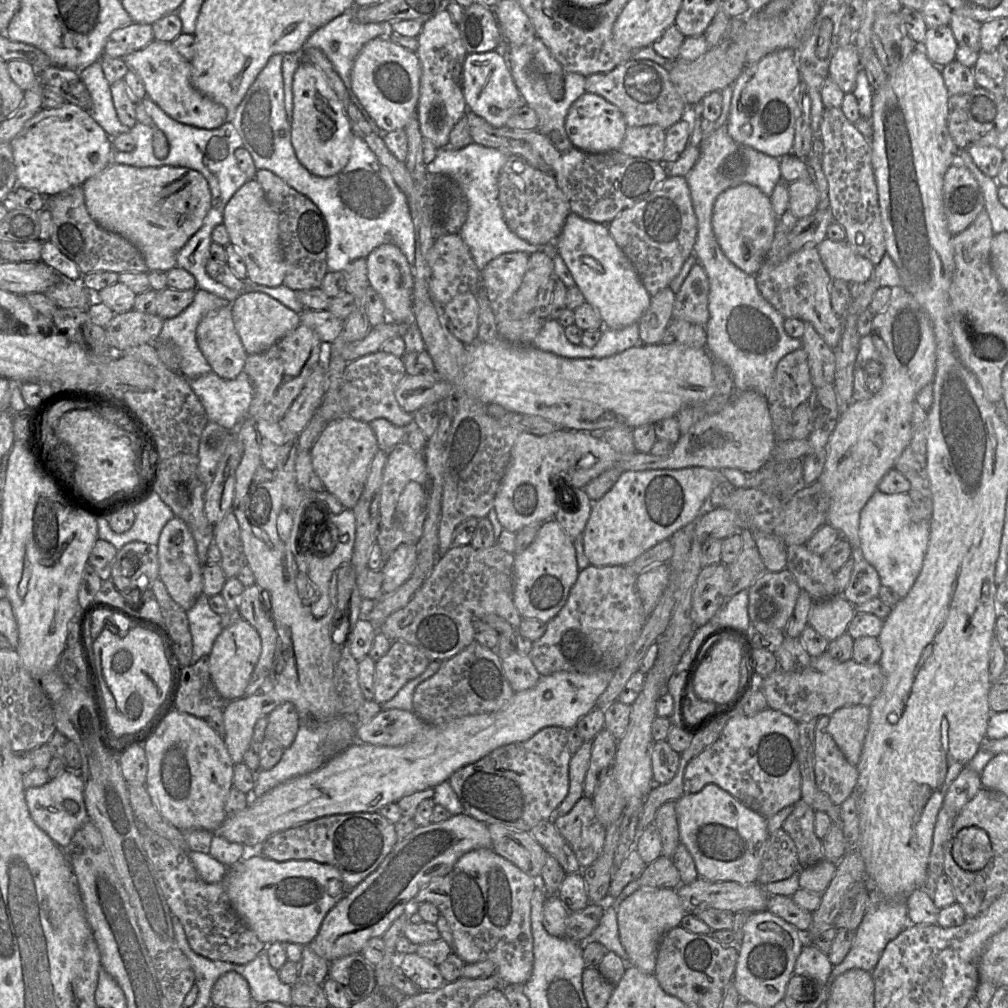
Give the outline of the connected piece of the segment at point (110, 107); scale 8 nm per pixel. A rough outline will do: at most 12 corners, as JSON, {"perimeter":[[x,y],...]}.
{"perimeter":[[101,60],[79,71],[88,111],[111,138],[128,131],[118,119]]}

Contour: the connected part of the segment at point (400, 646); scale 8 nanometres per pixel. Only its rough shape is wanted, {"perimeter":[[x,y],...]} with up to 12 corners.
{"perimeter":[[392,641],[375,665],[374,699],[383,704],[422,674],[430,659]]}

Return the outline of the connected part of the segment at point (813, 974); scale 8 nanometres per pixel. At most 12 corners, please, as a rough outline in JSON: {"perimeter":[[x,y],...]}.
{"perimeter":[[805,943],[794,974],[825,986],[833,969],[826,954]]}

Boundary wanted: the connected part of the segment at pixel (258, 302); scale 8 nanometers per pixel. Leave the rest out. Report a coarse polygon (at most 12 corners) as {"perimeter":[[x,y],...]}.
{"perimeter":[[267,294],[231,303],[248,355],[268,350],[301,323]]}

